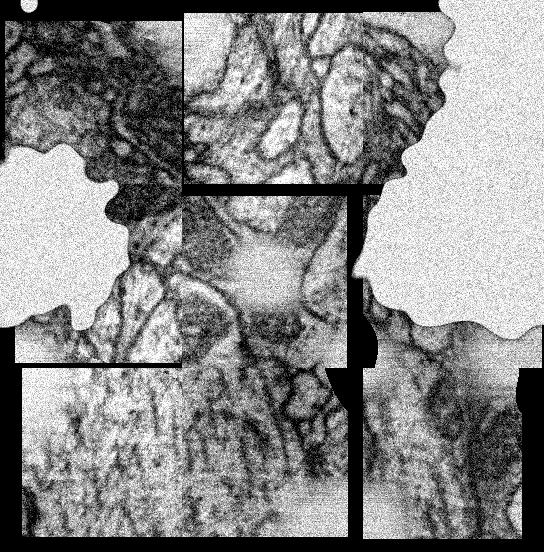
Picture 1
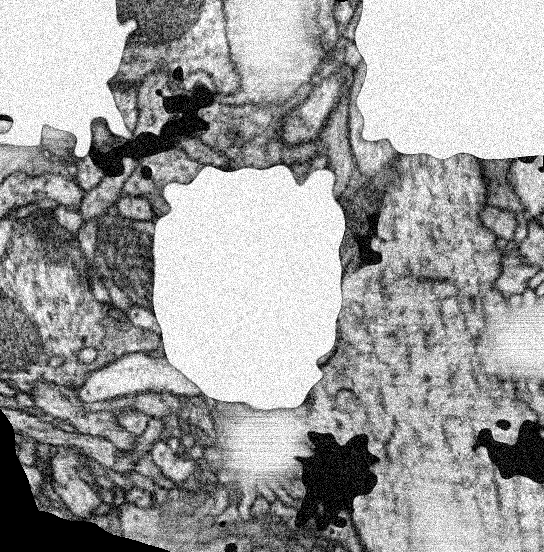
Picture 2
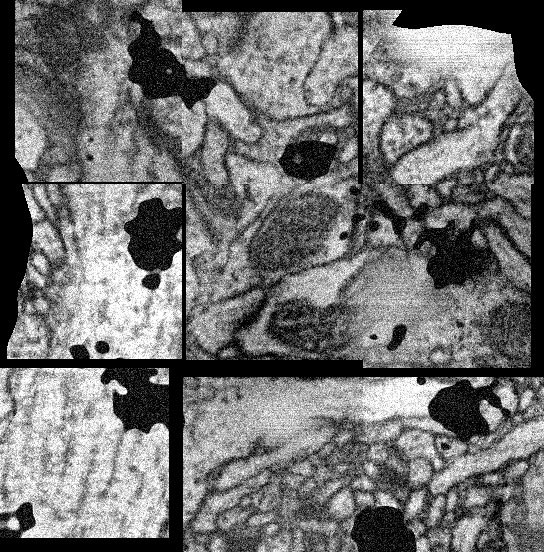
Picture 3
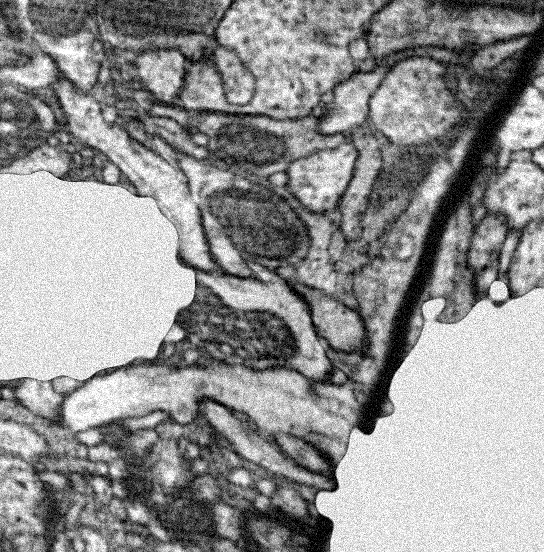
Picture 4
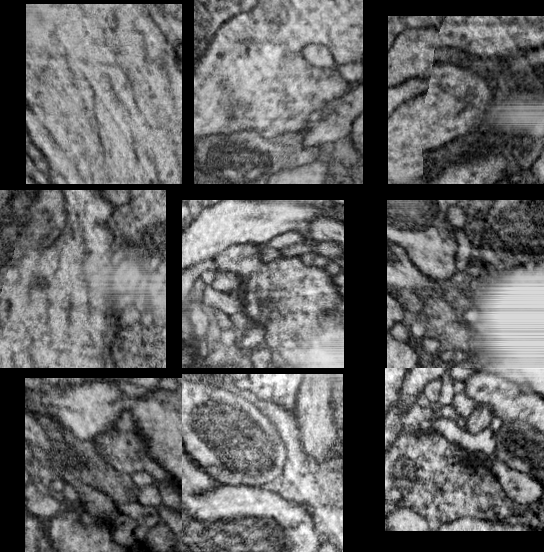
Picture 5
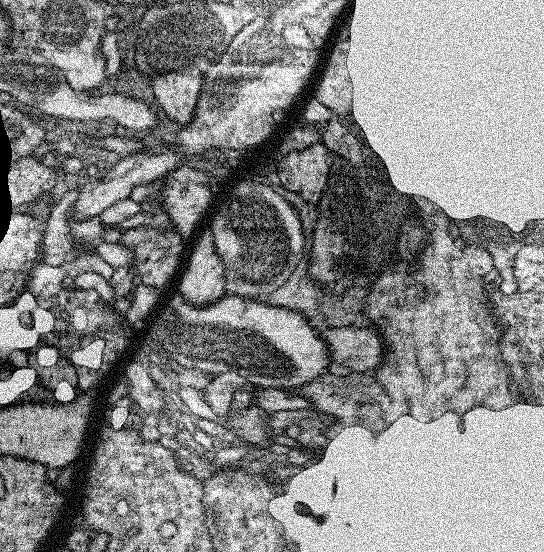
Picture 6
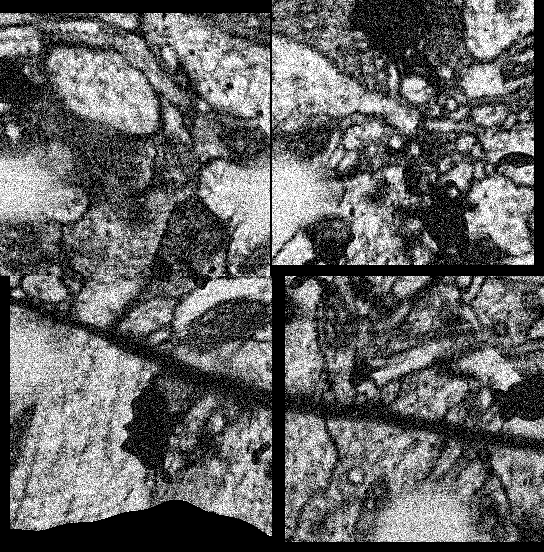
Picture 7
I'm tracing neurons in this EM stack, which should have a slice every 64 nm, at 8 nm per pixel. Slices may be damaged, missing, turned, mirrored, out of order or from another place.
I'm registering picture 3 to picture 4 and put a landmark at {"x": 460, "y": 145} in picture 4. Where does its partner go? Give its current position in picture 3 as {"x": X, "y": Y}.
{"x": 141, "y": 139}

